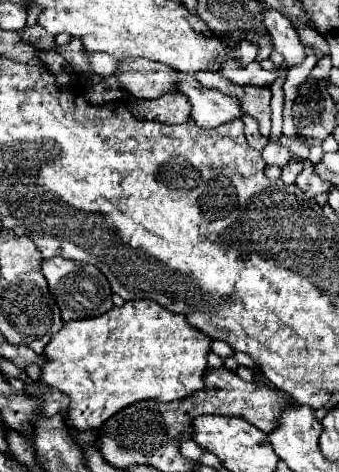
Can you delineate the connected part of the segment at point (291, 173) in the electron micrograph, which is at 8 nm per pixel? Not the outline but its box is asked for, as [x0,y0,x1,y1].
[281,162,303,184]

